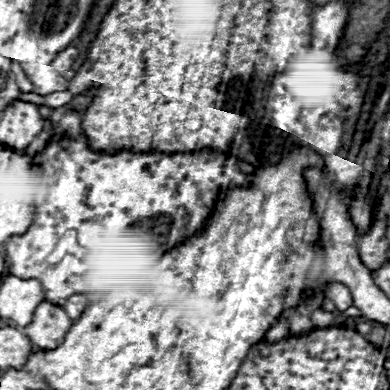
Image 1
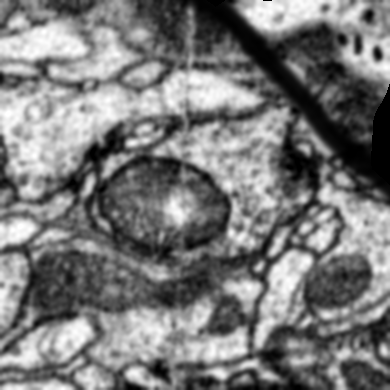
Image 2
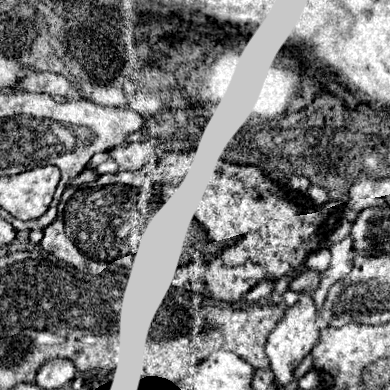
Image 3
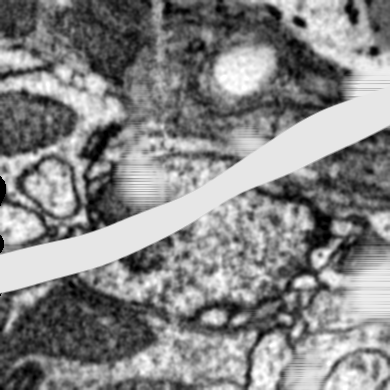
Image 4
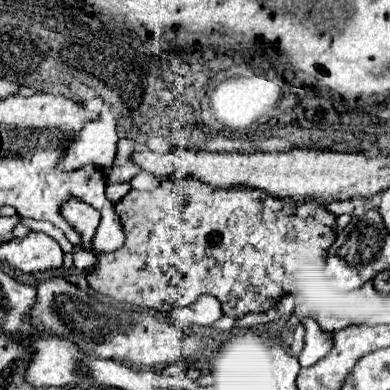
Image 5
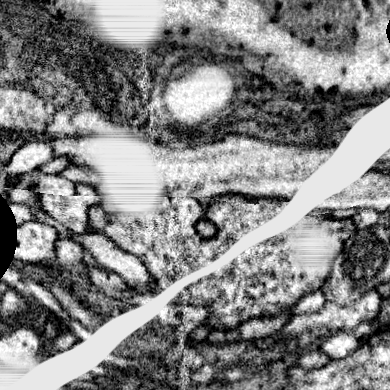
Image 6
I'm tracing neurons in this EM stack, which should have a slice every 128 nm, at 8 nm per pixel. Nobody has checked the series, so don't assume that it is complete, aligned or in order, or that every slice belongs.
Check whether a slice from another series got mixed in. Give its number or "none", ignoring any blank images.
1

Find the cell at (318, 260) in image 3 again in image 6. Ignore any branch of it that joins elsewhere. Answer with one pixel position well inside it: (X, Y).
(314, 301)

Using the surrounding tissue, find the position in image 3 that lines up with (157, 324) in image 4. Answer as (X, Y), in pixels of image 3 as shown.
(179, 313)

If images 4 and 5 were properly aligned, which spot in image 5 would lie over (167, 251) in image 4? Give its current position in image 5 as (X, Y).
(173, 239)

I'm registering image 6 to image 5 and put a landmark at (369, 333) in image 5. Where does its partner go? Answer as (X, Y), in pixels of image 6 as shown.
(378, 340)

